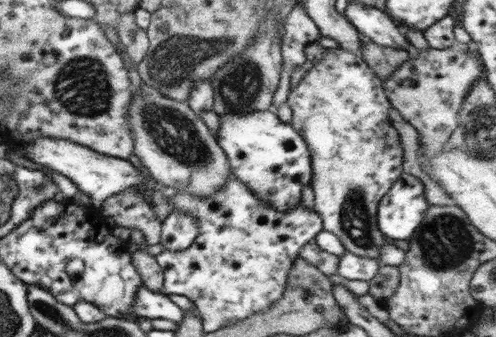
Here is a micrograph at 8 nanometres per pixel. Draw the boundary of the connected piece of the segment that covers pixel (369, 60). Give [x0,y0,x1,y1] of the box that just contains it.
[360,37,409,81]

